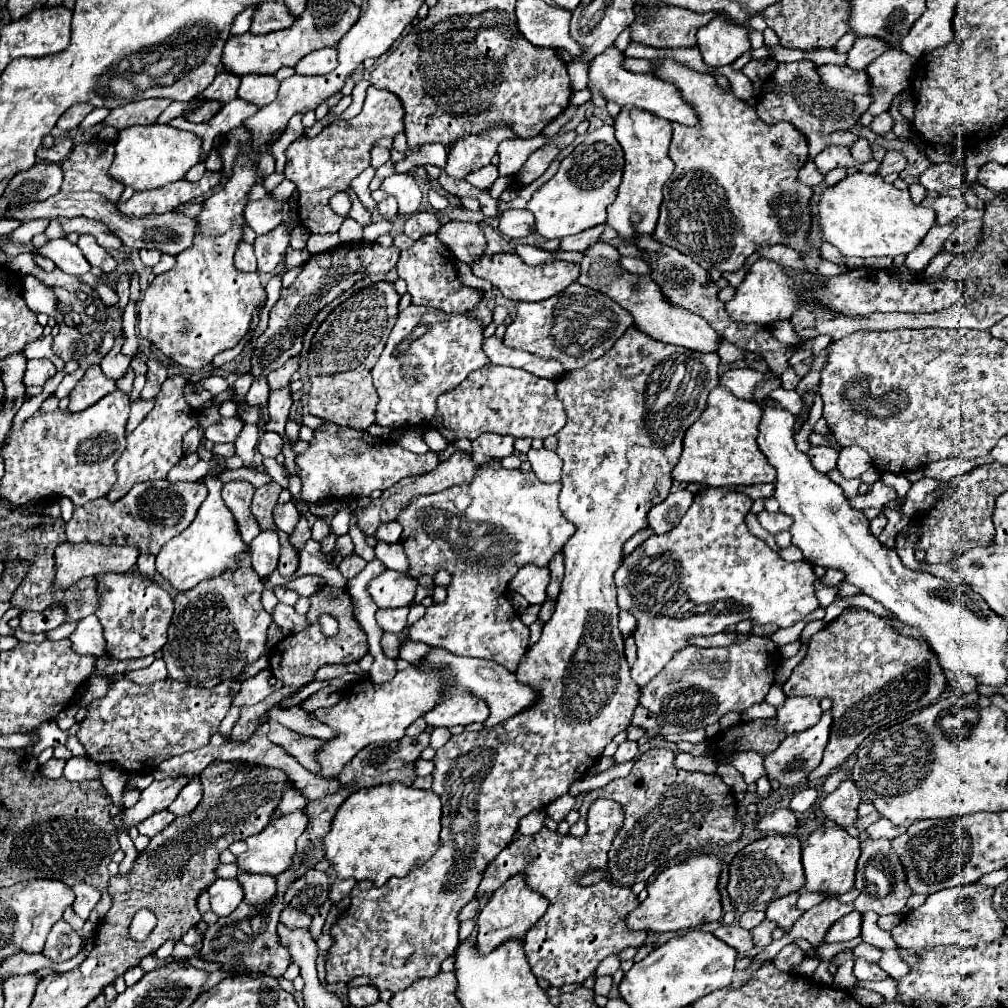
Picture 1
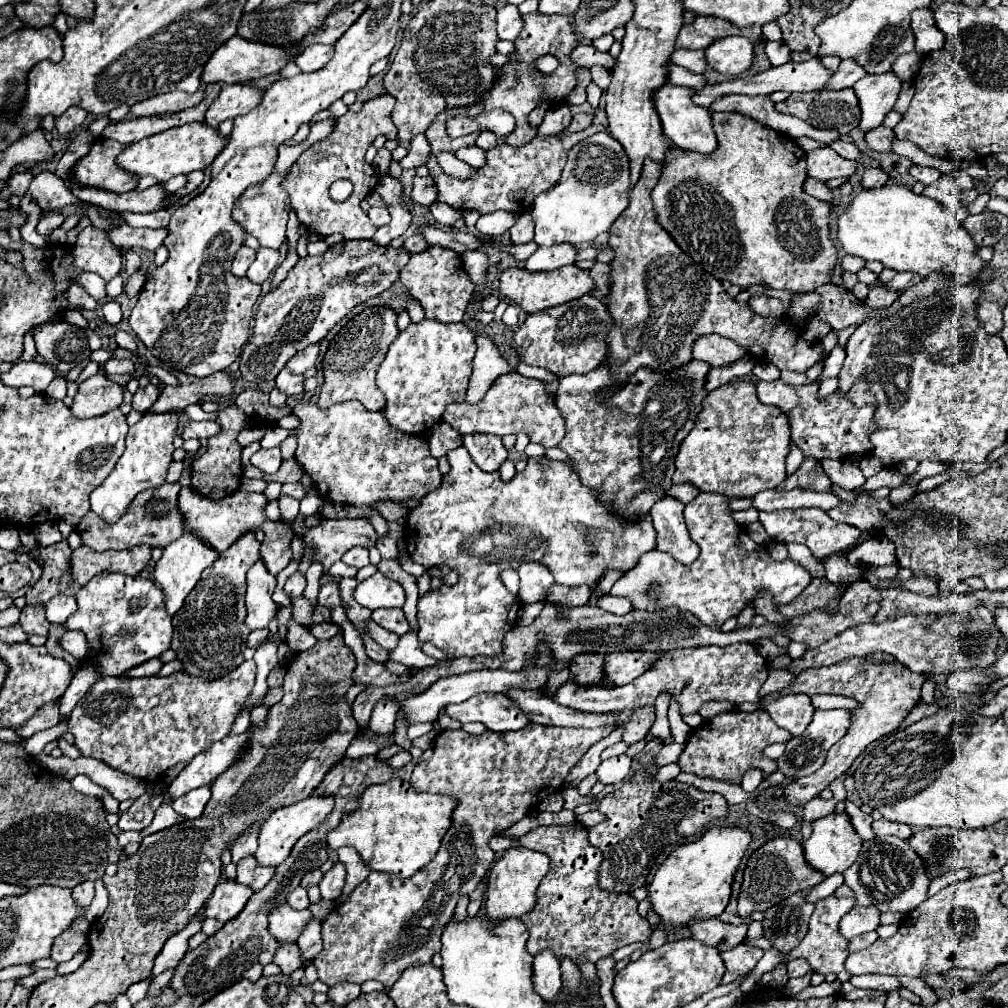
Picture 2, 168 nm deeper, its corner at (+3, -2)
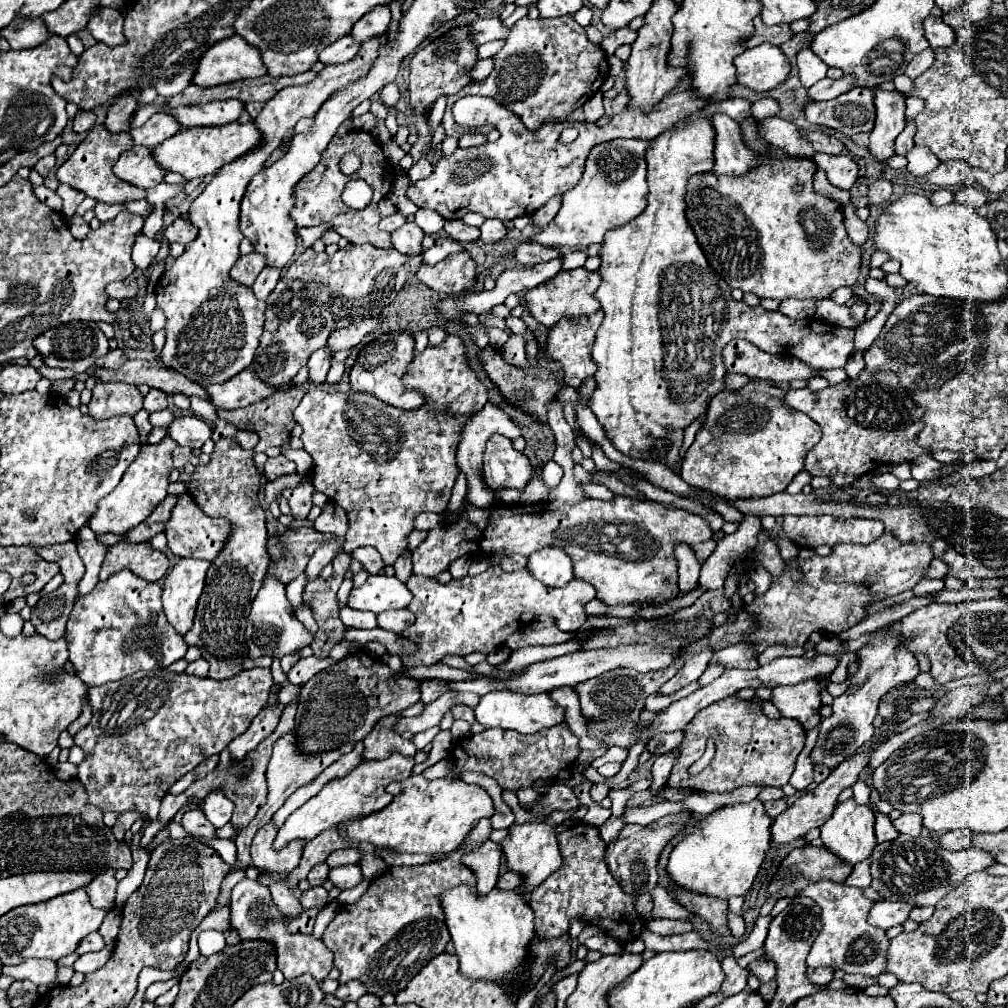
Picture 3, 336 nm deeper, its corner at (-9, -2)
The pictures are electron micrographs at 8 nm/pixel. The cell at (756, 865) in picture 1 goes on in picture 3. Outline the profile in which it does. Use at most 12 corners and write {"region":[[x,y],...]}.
{"region":[[798,847],[778,867],[770,897],[796,897],[852,867],[826,847]]}

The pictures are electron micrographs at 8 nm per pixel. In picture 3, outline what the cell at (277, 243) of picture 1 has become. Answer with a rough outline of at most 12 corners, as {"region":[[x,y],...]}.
{"region":[[264,267],[252,291],[266,299],[276,287],[282,269]]}

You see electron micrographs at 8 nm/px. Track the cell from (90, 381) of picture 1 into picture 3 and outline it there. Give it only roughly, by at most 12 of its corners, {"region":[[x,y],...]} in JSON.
{"region":[[96,383],[90,417],[136,415],[142,395],[130,383]]}

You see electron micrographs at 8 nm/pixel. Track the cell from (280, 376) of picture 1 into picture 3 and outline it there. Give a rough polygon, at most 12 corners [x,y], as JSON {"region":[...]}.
{"region":[[362,319],[328,337],[332,351],[350,349],[380,327],[380,319]]}

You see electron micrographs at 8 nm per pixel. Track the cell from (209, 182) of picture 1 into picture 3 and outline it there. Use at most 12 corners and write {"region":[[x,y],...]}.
{"region":[[96,125],[56,179],[102,203],[144,199],[112,165],[134,147]]}

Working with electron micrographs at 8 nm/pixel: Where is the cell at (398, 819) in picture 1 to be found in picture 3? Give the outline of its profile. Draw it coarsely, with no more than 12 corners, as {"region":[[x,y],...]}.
{"region":[[410,775],[352,843],[450,853],[494,815],[482,787]]}

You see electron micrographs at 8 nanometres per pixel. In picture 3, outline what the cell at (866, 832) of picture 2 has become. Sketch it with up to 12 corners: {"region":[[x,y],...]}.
{"region":[[876,813],[876,841],[894,841],[900,833],[892,821]]}

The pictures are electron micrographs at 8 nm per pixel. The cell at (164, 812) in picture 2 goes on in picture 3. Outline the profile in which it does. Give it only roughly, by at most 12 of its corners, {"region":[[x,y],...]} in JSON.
{"region":[[202,809],[184,813],[182,827],[194,835],[214,837]]}

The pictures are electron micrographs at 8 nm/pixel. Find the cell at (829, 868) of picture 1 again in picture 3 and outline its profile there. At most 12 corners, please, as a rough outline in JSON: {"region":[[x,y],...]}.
{"region":[[838,803],[820,833],[850,865],[876,847],[874,813]]}

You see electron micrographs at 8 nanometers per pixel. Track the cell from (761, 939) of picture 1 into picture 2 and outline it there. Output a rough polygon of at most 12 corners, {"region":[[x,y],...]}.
{"region":[[740,943],[722,955],[726,973],[722,983],[732,983],[754,969],[764,951]]}

